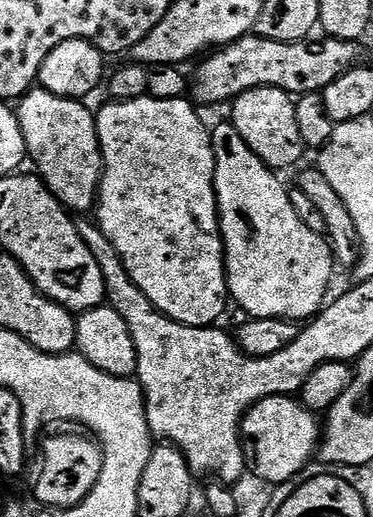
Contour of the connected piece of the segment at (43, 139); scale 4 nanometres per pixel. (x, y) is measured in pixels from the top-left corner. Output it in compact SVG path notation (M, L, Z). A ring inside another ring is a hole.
M35 87L17 102L16 112L26 152L29 160L34 160L33 168L37 176L71 214L89 214L86 212L95 208L98 184L102 181L102 148L98 142L98 123L92 109L90 113L89 107L81 100L52 95L46 89Z

